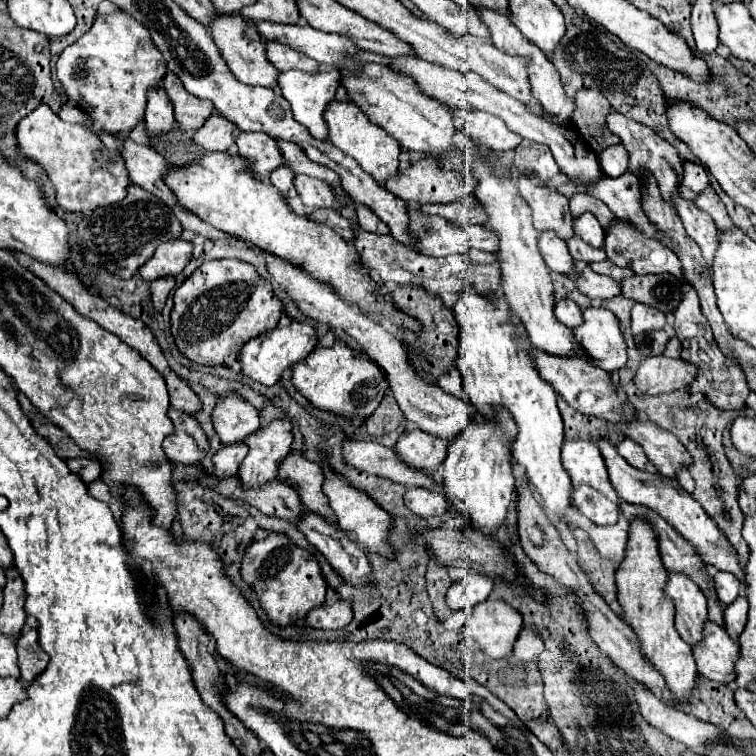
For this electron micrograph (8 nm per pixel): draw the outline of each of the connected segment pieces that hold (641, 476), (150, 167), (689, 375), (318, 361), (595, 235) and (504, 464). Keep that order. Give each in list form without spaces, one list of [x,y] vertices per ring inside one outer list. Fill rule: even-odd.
[[[592,437],[592,441],[598,445],[604,461],[606,461],[606,469],[610,475],[610,483],[616,489],[618,497],[622,501],[628,503],[636,503],[636,505],[644,505],[656,513],[660,513],[686,541],[690,541],[692,545],[696,545],[696,549],[700,549],[698,553],[702,555],[702,559],[716,567],[718,571],[728,571],[732,575],[736,575],[740,579],[740,583],[744,583],[744,569],[738,561],[738,553],[730,547],[728,539],[720,533],[720,529],[712,523],[712,519],[706,515],[706,511],[700,507],[700,503],[688,495],[684,489],[680,489],[680,485],[676,483],[676,479],[672,477],[664,477],[660,473],[644,473],[640,469],[634,469],[632,465],[628,465],[616,451],[616,447],[612,447],[606,439],[602,437]]]
[[[118,137],[118,139],[124,145],[122,157],[126,161],[126,169],[128,169],[130,181],[136,183],[136,185],[140,185],[148,193],[160,197],[174,211],[176,209],[186,211],[182,205],[178,205],[176,195],[172,193],[172,189],[168,189],[168,185],[164,181],[164,177],[168,173],[168,165],[166,165],[164,157],[158,155],[148,145],[136,145],[132,139],[124,139],[124,137]]]
[[[640,355],[640,365],[634,375],[634,385],[648,395],[670,393],[682,387],[688,387],[694,379],[696,367],[682,359],[666,359],[666,357],[644,357]]]
[[[338,339],[332,347],[316,347],[304,361],[296,363],[292,367],[292,383],[314,407],[344,419],[368,419],[376,411],[388,389],[386,377],[380,367],[372,363],[364,353],[350,349]]]
[[[584,213],[574,221],[574,233],[596,249],[604,247],[604,229],[592,213]]]
[[[502,411],[498,415],[498,429],[496,425],[488,423],[488,421],[472,421],[468,425],[468,429],[464,429],[464,433],[460,437],[456,437],[456,441],[450,445],[448,449],[448,457],[444,459],[442,467],[442,477],[444,477],[444,495],[446,499],[450,501],[450,505],[468,517],[470,521],[470,527],[474,531],[480,531],[488,537],[492,537],[506,521],[506,513],[508,513],[508,507],[512,505],[514,501],[514,491],[516,491],[516,483],[514,483],[514,477],[512,477],[512,467],[510,467],[510,441],[514,439],[514,433],[516,433],[516,425],[512,421],[512,417]]]

